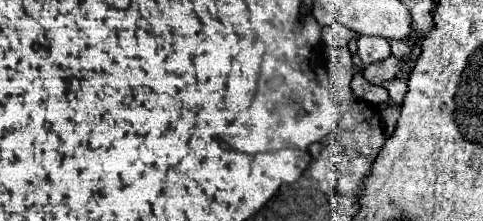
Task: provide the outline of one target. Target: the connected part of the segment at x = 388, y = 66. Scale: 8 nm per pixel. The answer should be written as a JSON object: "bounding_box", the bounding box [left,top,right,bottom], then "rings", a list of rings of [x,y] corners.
{"bounding_box":[363,56,402,85],"rings":[[[390,56],[382,62],[376,62],[372,66],[368,66],[363,71],[363,76],[368,78],[368,82],[372,82],[374,85],[380,85],[386,80],[392,80],[400,74],[400,68],[402,68],[402,60],[398,60],[396,56]]]}

